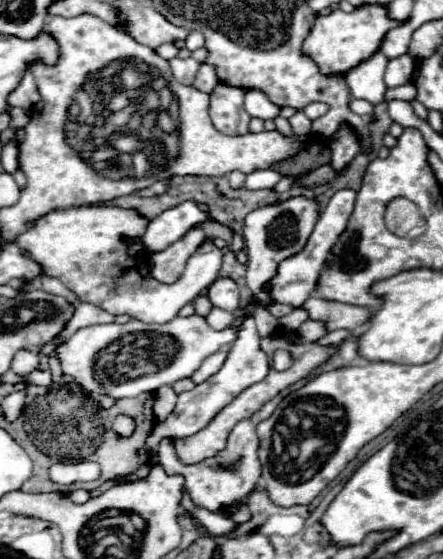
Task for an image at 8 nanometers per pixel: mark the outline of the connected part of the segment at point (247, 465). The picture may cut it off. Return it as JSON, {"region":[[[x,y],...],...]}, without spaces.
{"region":[[[254,420],[238,422],[236,428],[228,436],[226,448],[220,454],[202,460],[200,464],[184,466],[182,462],[178,462],[170,440],[160,442],[158,456],[160,456],[160,464],[166,470],[166,474],[186,476],[186,490],[192,496],[194,504],[204,506],[212,512],[220,512],[220,506],[224,506],[224,504],[244,502],[246,496],[256,488],[256,482],[260,478],[260,468],[262,468],[258,462],[258,436],[256,436]]]}

